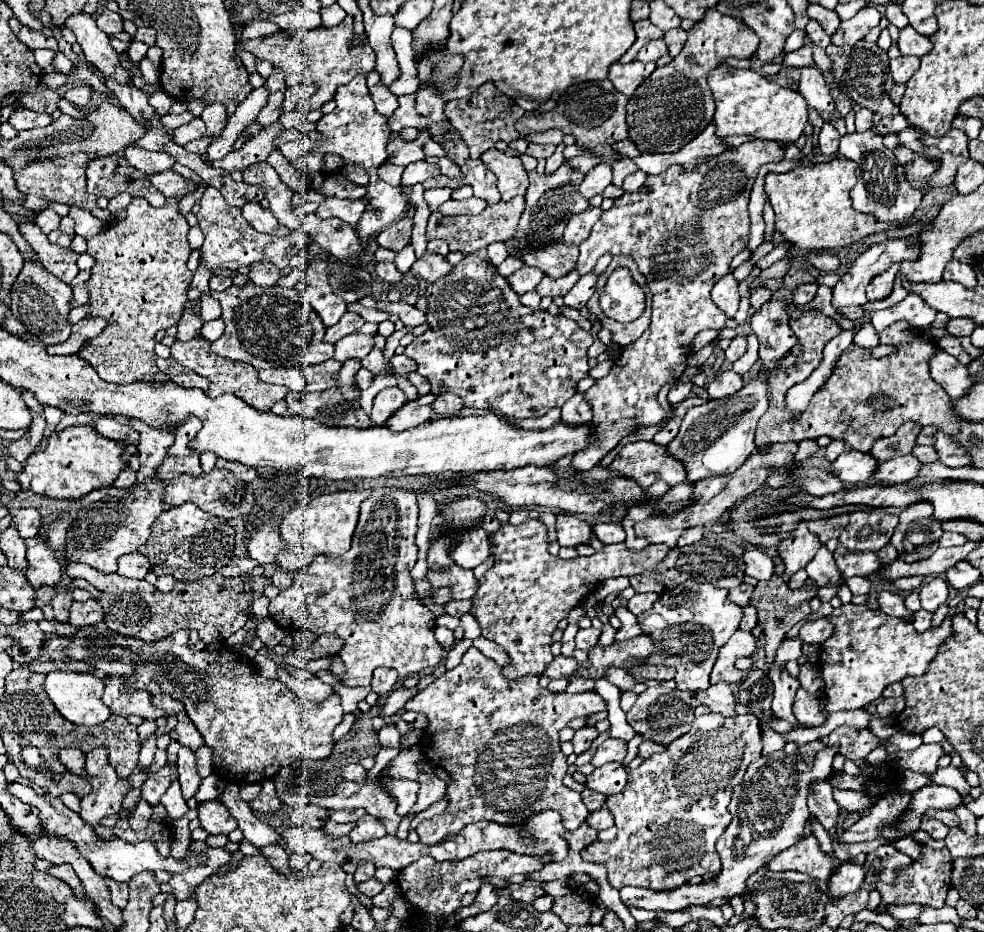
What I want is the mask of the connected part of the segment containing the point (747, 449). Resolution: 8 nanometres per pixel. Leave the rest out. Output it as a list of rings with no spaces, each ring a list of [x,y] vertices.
[[[797,343],[789,351],[789,357],[781,359],[773,369],[757,371],[757,375],[747,385],[743,385],[737,393],[733,393],[733,397],[711,399],[685,413],[681,429],[677,437],[667,445],[667,449],[675,459],[683,461],[689,483],[711,475],[729,475],[753,453],[755,425],[759,417],[767,411],[769,377],[771,373],[781,373],[781,369],[791,369],[795,361],[799,361],[799,357],[801,357],[801,343]]]

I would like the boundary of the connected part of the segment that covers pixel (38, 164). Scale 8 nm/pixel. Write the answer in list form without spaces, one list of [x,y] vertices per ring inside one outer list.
[[[75,153],[69,157],[57,157],[57,161],[33,161],[33,165],[25,165],[25,169],[15,171],[15,183],[21,193],[35,193],[47,201],[57,201],[65,205],[77,205],[81,209],[96,207],[96,196],[85,191],[85,163],[95,157],[89,153]]]

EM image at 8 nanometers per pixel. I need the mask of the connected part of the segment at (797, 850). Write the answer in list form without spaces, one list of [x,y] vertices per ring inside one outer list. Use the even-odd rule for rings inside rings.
[[[815,835],[803,837],[801,841],[797,841],[797,845],[785,849],[785,853],[779,853],[777,857],[773,857],[767,867],[771,871],[799,871],[805,873],[813,879],[819,881],[829,881],[833,869],[839,865],[841,861],[829,853],[825,853],[819,847],[819,841]]]

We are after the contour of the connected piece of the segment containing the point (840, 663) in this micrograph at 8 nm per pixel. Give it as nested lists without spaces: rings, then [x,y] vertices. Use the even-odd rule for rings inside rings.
[[[853,603],[833,609],[825,619],[833,623],[833,635],[821,643],[817,665],[825,681],[825,707],[831,713],[861,709],[879,699],[887,685],[905,677],[925,675],[939,645],[953,631],[949,615],[939,627],[917,633],[911,621],[901,621],[901,617],[889,617],[879,609],[869,609],[869,605]]]

